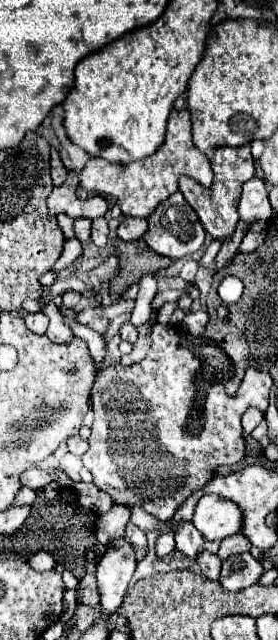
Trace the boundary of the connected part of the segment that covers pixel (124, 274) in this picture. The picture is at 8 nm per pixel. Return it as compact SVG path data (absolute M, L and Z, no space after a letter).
M115 239L115 253L119 257L119 275L111 281L111 295L121 297L133 283L139 283L143 275L153 275L159 269L169 267L173 261L153 253L143 239L121 241Z

